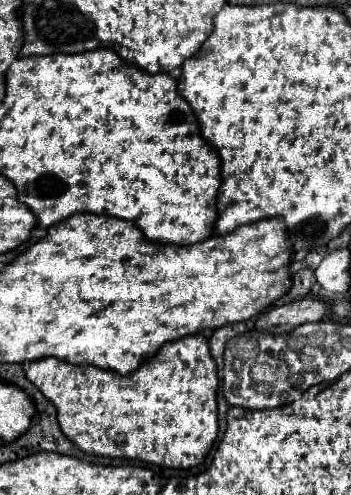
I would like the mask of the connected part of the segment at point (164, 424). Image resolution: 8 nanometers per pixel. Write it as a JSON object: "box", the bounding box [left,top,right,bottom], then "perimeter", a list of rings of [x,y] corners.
{"box":[27,334,217,470],"perimeter":[[[203,334],[185,336],[167,342],[155,358],[145,362],[137,372],[121,376],[111,370],[95,366],[73,366],[57,358],[35,360],[27,368],[27,380],[33,382],[41,394],[57,408],[57,422],[67,438],[85,454],[105,458],[141,460],[145,464],[189,470],[199,466],[209,454],[217,438],[217,366],[209,354],[207,338]]]}

